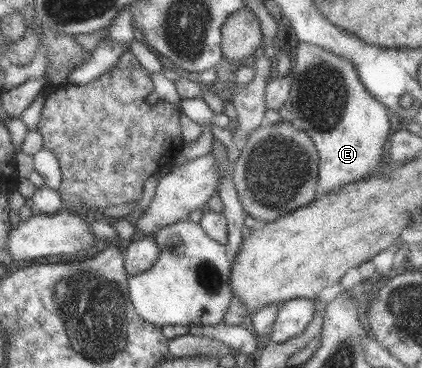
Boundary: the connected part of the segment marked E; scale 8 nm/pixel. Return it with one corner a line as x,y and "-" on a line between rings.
292,41
292,70
289,70
290,90
286,102
290,104
296,118
290,124
294,129
304,131
312,140
319,157
318,163
318,193
329,194
340,186
357,182
378,168
384,143
388,139
390,122
386,116
386,108
370,93
358,79
355,66
342,57
326,51
314,44

